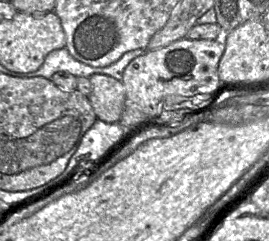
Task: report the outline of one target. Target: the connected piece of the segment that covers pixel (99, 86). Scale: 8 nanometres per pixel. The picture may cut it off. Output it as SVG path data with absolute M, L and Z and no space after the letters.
M94 74L89 79L92 92L88 98L97 119L106 123L118 123L127 101L122 81L103 74Z

